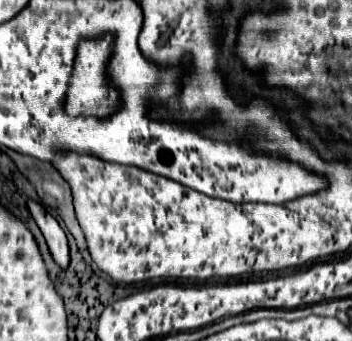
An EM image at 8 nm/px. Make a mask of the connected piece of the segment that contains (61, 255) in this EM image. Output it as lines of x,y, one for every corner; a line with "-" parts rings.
29,201
29,211
31,211
35,223
39,225
55,263
65,271
69,267
69,247
67,247
65,231
59,227
55,217
51,217
39,203

